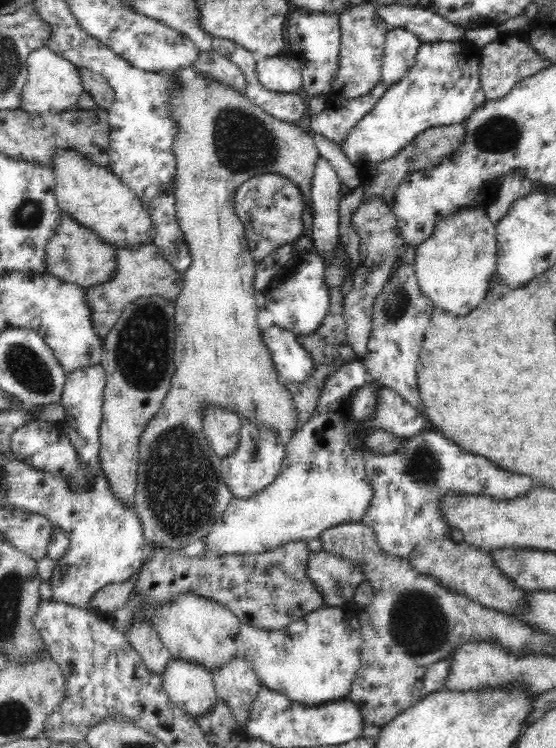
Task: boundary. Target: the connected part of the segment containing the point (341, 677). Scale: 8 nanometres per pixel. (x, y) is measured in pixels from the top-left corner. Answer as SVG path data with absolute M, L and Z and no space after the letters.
M324 606L292 621L278 630L252 627L240 623L237 634L237 650L257 675L262 686L284 694L288 699L301 705L322 705L330 701L348 697L352 682L361 666L361 646L363 643L359 618L342 610L342 607Z

